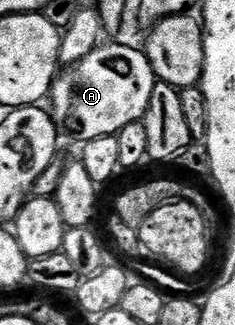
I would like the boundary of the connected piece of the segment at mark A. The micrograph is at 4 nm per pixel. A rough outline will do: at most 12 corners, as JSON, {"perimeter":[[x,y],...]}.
{"perimeter":[[135,45],[57,73],[50,113],[81,143],[141,121],[158,81]]}

